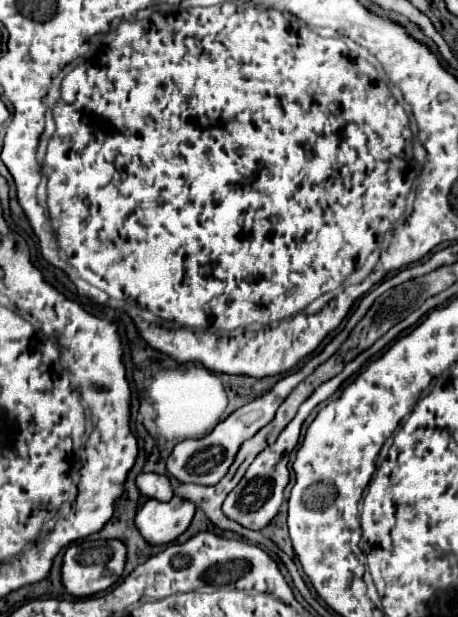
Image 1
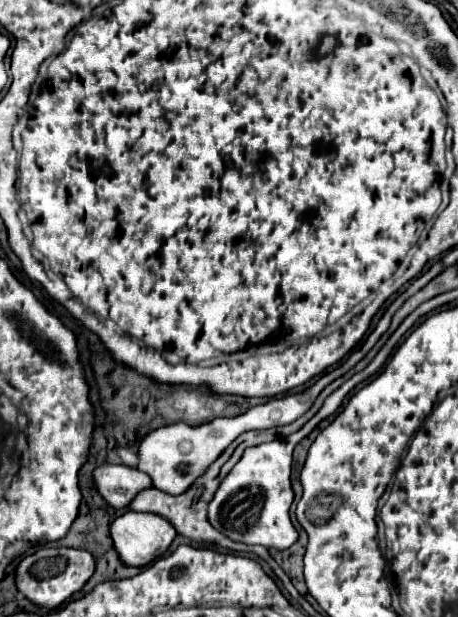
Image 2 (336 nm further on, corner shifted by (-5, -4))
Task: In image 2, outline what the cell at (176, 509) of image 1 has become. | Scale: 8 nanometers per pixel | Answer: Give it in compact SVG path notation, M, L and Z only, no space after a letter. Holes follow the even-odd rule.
M127 511L111 523L111 537L113 537L115 549L119 551L119 557L123 559L123 563L131 565L131 567L143 567L143 565L149 565L151 561L155 561L157 557L161 557L167 551L167 547L171 545L171 541L175 539L175 535L177 535L175 527L171 527L171 523L167 519L163 519L161 515L155 515L155 513Z

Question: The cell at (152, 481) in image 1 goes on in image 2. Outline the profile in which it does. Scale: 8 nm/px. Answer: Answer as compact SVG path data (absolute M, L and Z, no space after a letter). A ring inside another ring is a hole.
M111 465L95 469L95 485L107 503L115 509L129 507L131 499L135 499L141 491L153 487L151 477L143 471L127 465Z

